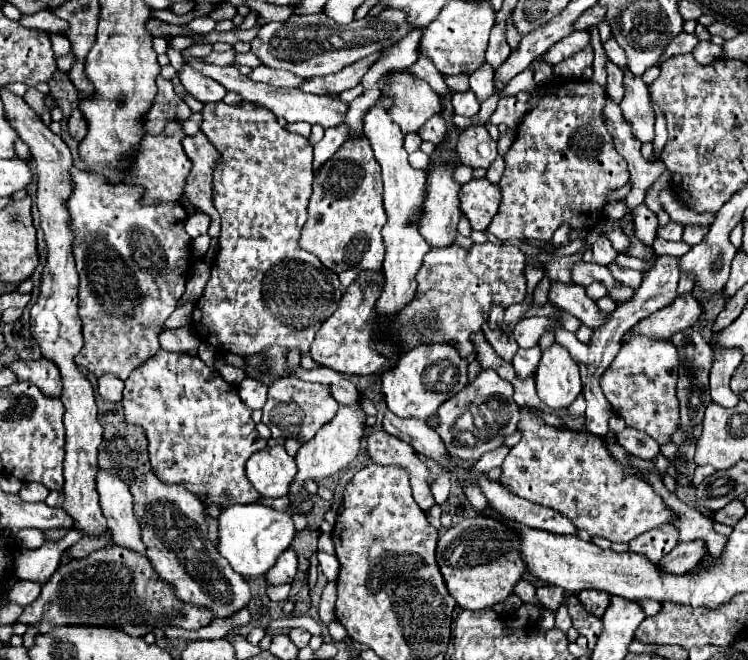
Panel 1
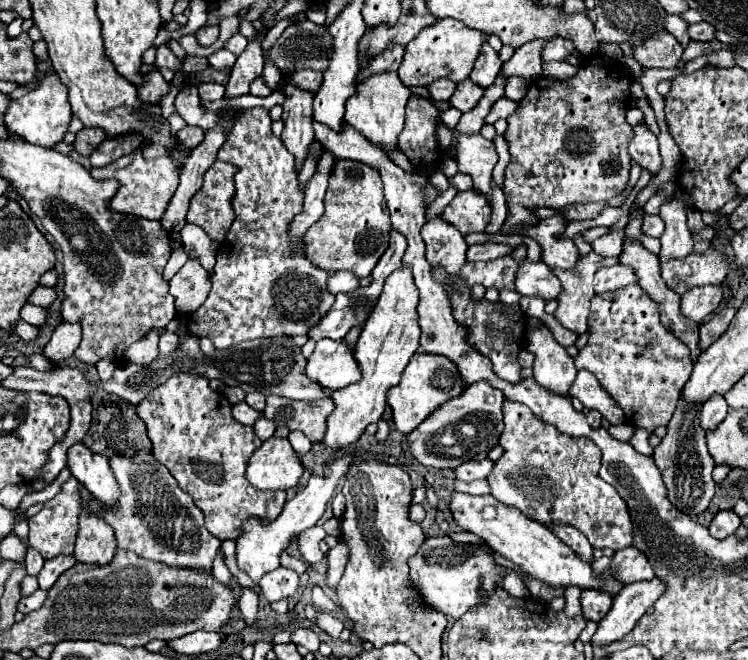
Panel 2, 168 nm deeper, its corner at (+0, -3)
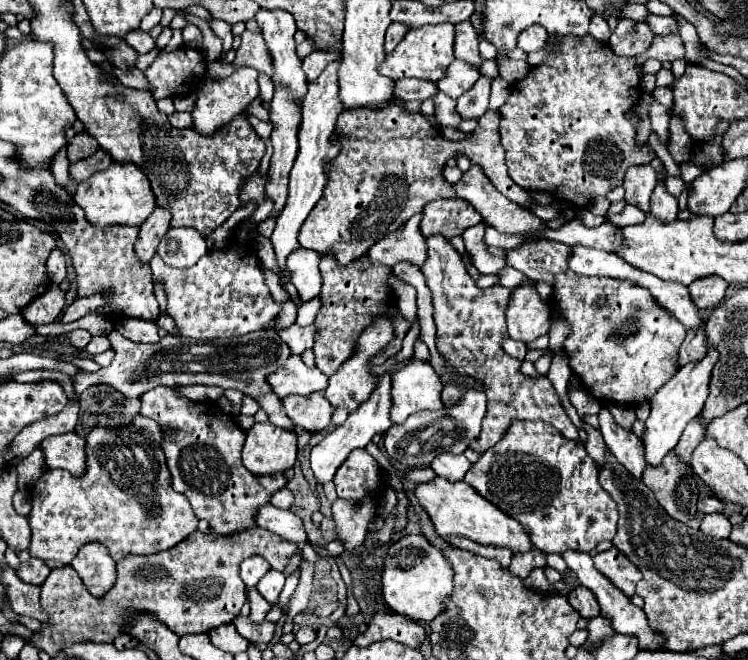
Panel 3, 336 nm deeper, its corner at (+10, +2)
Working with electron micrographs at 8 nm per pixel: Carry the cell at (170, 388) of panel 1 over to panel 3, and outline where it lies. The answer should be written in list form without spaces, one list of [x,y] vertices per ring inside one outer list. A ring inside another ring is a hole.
[[[157,387],[141,395],[141,415],[155,419],[163,429],[163,447],[167,467],[173,477],[173,489],[183,493],[195,515],[205,519],[215,531],[223,535],[243,531],[255,525],[253,513],[269,503],[269,497],[287,485],[283,473],[251,475],[241,463],[241,449],[245,431],[237,421],[223,413],[217,403],[195,403],[177,397],[171,387]]]

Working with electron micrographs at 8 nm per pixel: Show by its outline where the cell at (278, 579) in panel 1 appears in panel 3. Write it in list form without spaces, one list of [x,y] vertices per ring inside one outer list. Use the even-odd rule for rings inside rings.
[[[271,569],[269,575],[265,575],[265,577],[261,579],[261,583],[257,585],[257,589],[259,589],[259,593],[261,593],[269,603],[275,603],[275,601],[279,599],[279,593],[281,593],[283,585],[285,585],[285,575],[283,575],[281,571]]]

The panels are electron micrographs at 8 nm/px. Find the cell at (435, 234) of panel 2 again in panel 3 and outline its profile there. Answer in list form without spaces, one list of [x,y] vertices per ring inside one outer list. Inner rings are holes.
[[[433,235],[433,239],[427,239],[427,247],[429,257],[421,271],[433,295],[433,319],[437,327],[435,345],[445,363],[455,371],[457,377],[461,377],[441,381],[441,401],[445,407],[459,403],[461,397],[467,393],[465,377],[479,381],[483,385],[483,393],[487,395],[487,413],[483,417],[481,435],[473,439],[467,447],[477,453],[489,451],[509,431],[513,421],[545,421],[553,425],[565,439],[581,443],[579,429],[567,417],[549,379],[533,379],[523,375],[521,359],[511,359],[501,347],[501,343],[509,339],[505,327],[505,303],[509,301],[509,289],[501,285],[479,289],[467,273],[461,255],[449,245],[447,239],[441,239],[441,235]]]

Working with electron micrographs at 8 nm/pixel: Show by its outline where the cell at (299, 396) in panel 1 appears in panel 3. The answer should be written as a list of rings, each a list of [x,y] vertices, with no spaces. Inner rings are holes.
[[[317,391],[301,399],[283,399],[283,409],[293,423],[307,431],[325,429],[331,423],[331,415],[335,411],[331,403],[325,399],[323,391]]]

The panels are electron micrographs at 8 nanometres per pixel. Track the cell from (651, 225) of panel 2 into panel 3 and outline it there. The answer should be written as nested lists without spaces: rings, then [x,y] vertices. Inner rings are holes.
[[[627,205],[621,213],[611,215],[607,221],[617,227],[625,227],[625,225],[637,225],[637,223],[641,223],[641,219],[645,219],[645,213],[633,205]]]

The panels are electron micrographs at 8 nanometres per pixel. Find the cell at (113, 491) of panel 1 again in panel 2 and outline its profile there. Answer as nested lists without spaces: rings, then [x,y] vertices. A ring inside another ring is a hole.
[[[75,444],[67,452],[67,468],[99,502],[103,502],[107,508],[115,506],[119,500],[119,484],[105,456],[93,454],[83,444]]]

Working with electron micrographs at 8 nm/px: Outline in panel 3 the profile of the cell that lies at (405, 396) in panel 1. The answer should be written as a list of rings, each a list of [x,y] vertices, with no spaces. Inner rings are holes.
[[[413,359],[413,363],[409,363],[409,367],[403,367],[401,371],[397,371],[397,375],[393,375],[393,423],[403,423],[409,415],[423,411],[423,409],[441,409],[441,383],[437,383],[437,375],[433,371],[433,367],[429,363],[417,361]]]

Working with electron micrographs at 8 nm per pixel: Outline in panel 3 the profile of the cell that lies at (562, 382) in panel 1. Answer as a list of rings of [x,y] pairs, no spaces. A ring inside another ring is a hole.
[[[523,283],[511,291],[505,315],[511,339],[529,343],[549,331],[551,307],[531,283]]]

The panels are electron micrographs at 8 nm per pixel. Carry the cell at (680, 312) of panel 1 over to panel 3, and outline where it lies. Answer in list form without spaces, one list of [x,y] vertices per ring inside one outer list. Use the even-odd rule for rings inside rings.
[[[713,275],[713,277],[703,277],[703,279],[693,281],[689,285],[689,291],[691,291],[691,297],[699,309],[713,309],[725,297],[727,287],[729,287],[727,281]]]

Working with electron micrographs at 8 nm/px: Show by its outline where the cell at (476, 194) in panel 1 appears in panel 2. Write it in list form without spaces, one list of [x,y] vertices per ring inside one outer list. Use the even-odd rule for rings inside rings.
[[[477,190],[459,192],[455,200],[451,200],[451,204],[445,208],[443,218],[453,224],[461,234],[485,232],[491,220],[489,200]]]

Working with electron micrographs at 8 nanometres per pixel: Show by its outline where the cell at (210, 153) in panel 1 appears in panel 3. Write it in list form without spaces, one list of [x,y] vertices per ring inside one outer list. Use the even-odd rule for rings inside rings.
[[[171,113],[169,115],[169,123],[177,129],[185,129],[185,127],[191,127],[191,113]]]

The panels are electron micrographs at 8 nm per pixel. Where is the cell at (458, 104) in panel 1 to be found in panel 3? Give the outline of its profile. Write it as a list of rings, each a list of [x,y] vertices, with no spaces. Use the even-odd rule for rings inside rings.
[[[455,59],[455,61],[449,65],[445,77],[437,81],[437,87],[439,87],[439,91],[443,91],[445,95],[457,99],[457,97],[461,97],[463,93],[467,93],[467,91],[475,85],[475,81],[477,81],[479,77],[481,77],[481,75],[479,75],[479,69],[477,69],[477,67],[473,67],[471,63],[461,61],[461,59]]]

